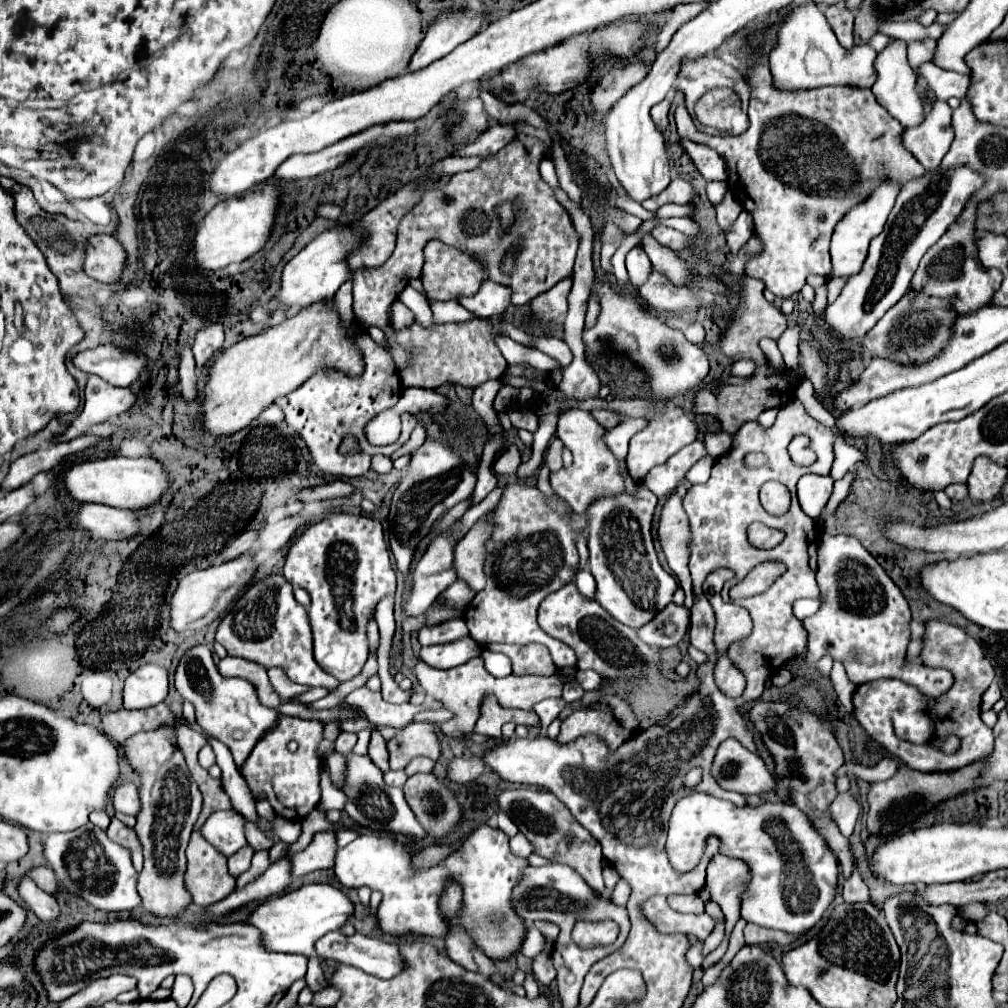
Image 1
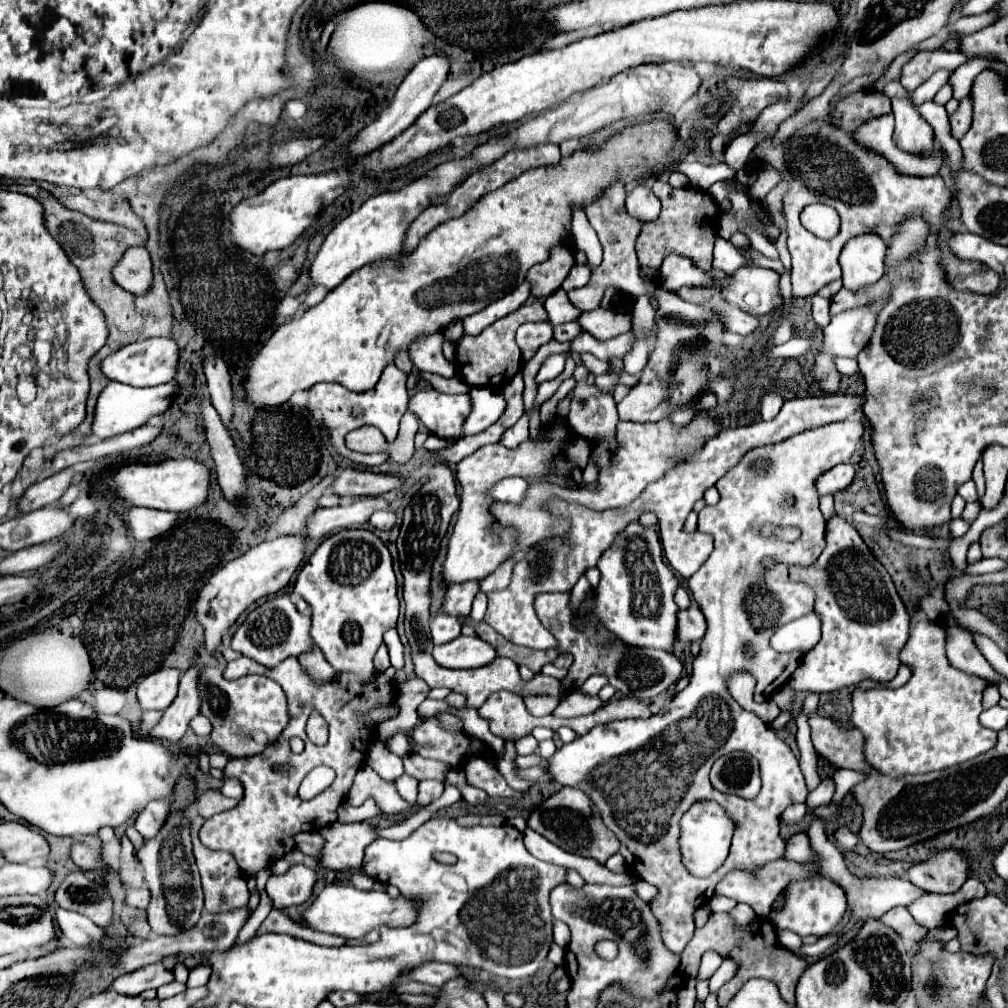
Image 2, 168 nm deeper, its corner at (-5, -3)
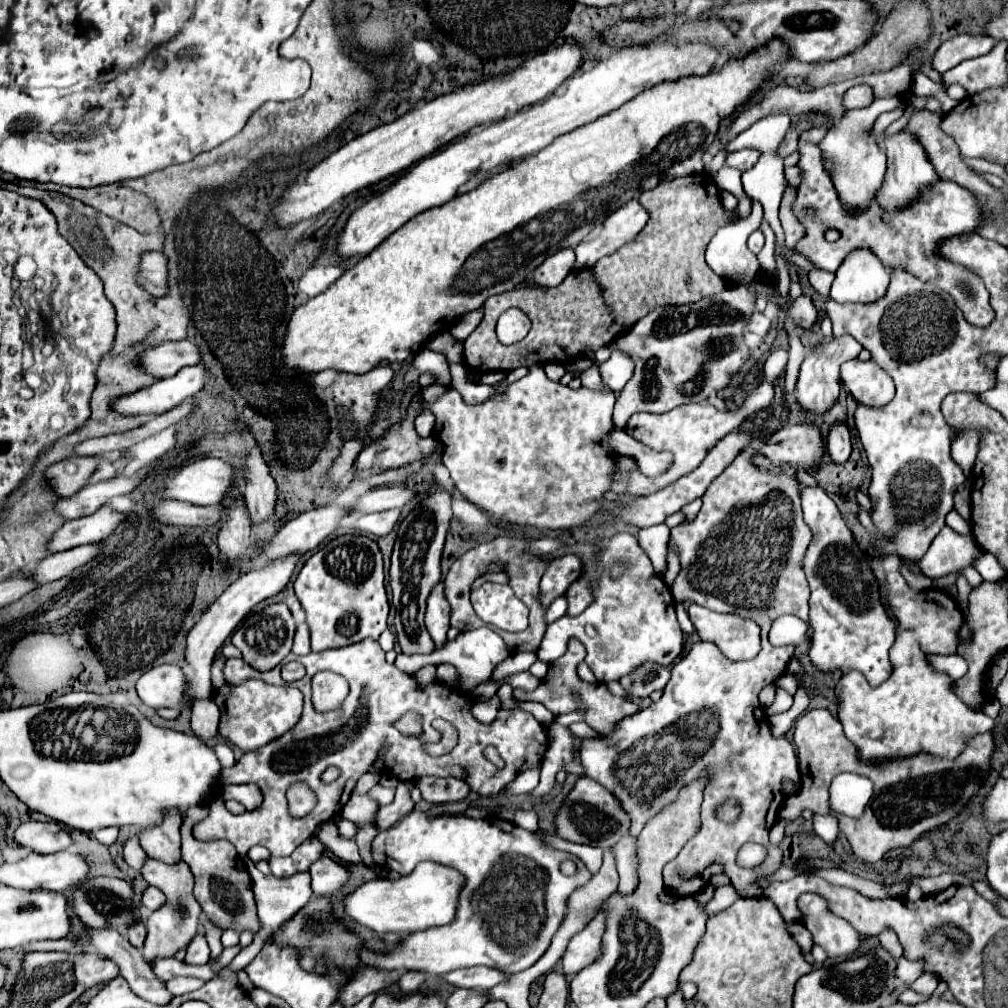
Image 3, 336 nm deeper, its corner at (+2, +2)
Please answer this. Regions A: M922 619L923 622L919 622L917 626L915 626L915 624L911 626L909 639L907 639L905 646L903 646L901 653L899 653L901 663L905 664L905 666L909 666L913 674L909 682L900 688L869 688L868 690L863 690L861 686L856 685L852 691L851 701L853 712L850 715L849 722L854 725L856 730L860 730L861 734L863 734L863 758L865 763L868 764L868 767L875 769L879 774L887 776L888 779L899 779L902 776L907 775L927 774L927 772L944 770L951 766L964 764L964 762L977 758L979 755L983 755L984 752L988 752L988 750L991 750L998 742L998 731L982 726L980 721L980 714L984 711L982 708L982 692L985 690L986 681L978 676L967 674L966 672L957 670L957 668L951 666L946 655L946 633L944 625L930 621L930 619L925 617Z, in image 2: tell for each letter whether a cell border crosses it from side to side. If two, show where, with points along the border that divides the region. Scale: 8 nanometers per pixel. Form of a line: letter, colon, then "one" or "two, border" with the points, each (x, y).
A: one

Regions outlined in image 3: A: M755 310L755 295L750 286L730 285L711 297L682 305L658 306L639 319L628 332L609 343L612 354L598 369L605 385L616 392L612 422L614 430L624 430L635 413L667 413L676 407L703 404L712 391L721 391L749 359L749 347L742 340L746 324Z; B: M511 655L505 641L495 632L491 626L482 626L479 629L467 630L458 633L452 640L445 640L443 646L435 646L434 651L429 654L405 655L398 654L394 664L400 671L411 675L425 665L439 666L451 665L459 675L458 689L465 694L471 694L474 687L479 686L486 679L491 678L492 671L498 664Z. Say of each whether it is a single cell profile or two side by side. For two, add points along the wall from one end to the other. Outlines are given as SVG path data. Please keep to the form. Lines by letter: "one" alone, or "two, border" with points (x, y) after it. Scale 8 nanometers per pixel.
A: two, border (615, 342), (620, 349), (629, 355), (634, 363), (631, 376), (616, 393)
B: one

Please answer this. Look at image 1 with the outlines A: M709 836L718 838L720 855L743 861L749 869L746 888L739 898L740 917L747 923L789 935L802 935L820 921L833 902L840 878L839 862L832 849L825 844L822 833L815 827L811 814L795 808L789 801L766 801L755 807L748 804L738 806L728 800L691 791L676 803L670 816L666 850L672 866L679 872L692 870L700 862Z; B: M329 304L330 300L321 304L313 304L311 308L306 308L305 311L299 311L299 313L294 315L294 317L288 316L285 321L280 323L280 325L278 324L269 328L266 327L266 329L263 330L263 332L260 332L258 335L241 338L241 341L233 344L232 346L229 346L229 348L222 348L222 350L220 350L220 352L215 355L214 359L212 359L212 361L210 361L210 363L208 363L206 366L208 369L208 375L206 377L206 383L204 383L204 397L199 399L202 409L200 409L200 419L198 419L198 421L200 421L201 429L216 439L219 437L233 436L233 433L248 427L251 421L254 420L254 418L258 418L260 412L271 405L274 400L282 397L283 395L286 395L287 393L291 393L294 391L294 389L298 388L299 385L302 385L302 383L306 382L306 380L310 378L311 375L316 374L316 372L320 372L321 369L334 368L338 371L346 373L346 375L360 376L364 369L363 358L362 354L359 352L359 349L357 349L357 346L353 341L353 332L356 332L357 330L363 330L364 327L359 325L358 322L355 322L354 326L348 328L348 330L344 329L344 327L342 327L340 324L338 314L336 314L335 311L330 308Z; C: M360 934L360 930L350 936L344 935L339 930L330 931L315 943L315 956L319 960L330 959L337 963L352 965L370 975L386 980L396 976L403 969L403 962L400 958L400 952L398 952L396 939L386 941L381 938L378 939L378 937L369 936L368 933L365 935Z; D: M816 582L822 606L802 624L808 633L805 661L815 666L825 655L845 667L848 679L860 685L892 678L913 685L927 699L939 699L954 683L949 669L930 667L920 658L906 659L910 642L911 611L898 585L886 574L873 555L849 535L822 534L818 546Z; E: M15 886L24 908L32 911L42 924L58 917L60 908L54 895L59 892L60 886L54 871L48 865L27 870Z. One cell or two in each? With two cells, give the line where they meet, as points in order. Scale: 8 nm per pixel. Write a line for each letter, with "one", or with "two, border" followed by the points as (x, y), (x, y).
A: one
B: one
C: one
D: one
E: two, border (25, 876), (37, 886), (53, 895)

